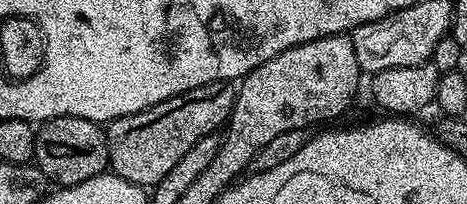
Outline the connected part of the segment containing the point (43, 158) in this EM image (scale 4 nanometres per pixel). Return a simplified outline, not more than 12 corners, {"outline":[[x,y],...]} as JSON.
{"outline":[[51,118],[33,160],[54,185],[109,168],[109,137],[94,120]]}

